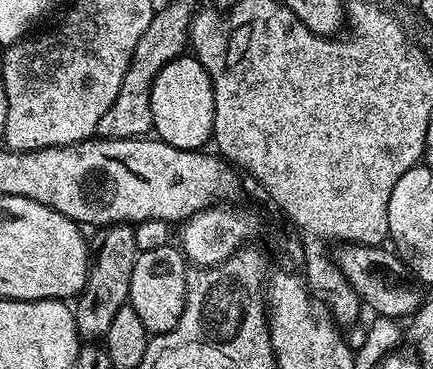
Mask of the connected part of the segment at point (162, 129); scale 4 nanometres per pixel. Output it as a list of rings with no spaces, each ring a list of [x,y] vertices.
[[[192,54],[180,55],[175,61],[163,65],[163,69],[159,69],[159,77],[155,77],[155,85],[151,85],[151,117],[156,138],[175,149],[200,151],[206,146],[205,142],[208,144],[212,140],[214,113],[213,82],[207,69],[203,69],[203,65]]]

